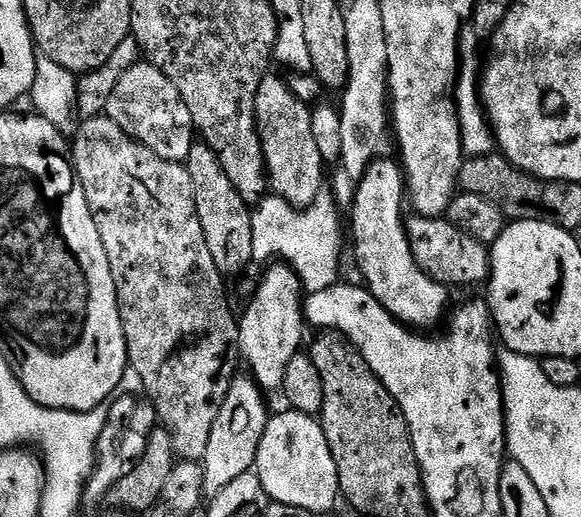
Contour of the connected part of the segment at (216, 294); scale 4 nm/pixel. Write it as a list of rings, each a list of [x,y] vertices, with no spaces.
[[[107,116],[86,118],[75,127],[76,139],[70,142],[70,161],[76,172],[76,181],[88,201],[90,212],[94,216],[94,224],[98,228],[98,236],[102,236],[102,248],[106,248],[106,260],[110,260],[110,272],[114,276],[116,295],[122,316],[122,328],[126,336],[128,349],[128,365],[131,373],[140,377],[144,385],[143,393],[156,410],[159,425],[170,436],[170,444],[174,444],[176,458],[186,462],[200,462],[206,456],[206,444],[210,444],[210,432],[214,428],[214,420],[218,420],[218,411],[222,409],[222,400],[226,400],[226,392],[233,378],[237,377],[238,347],[240,344],[240,328],[237,315],[232,315],[228,307],[228,294],[224,291],[225,275],[218,272],[218,264],[214,264],[214,256],[210,256],[210,247],[206,244],[206,236],[202,232],[202,224],[196,215],[194,188],[190,184],[190,172],[187,165],[171,162],[136,142],[114,120]]]

